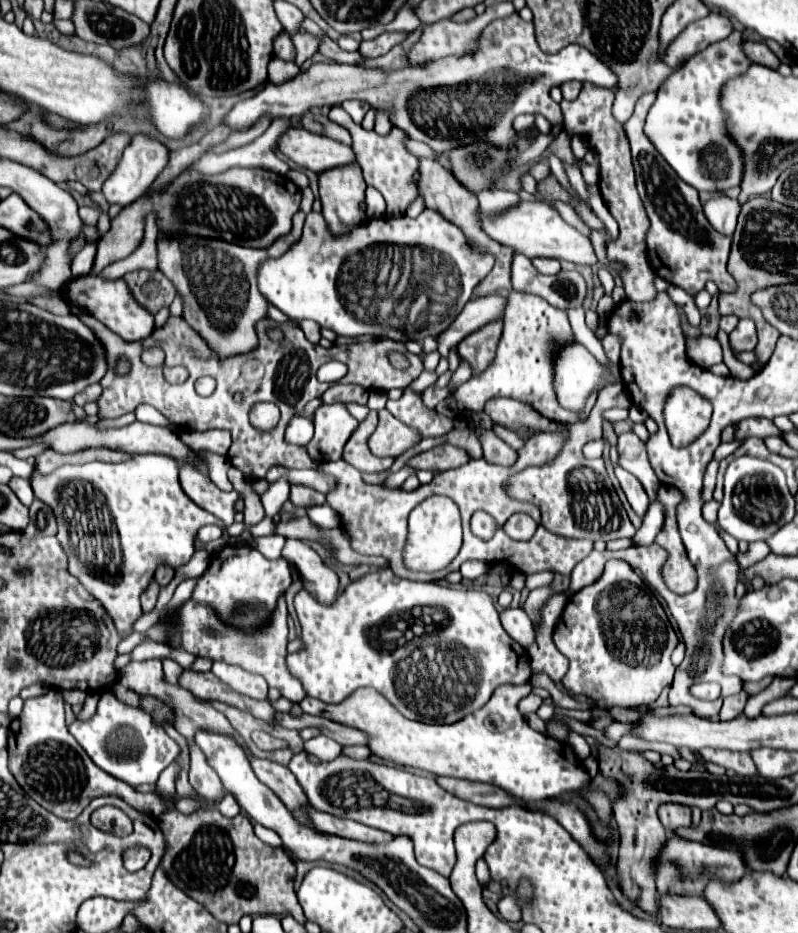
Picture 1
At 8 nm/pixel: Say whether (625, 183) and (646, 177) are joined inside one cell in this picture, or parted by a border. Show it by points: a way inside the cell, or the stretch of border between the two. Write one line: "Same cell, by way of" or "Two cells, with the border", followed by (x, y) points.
Two cells, with the border (624, 123), (624, 129), (632, 152), (637, 190), (650, 220), (649, 233), (647, 234), (647, 256), (649, 259)

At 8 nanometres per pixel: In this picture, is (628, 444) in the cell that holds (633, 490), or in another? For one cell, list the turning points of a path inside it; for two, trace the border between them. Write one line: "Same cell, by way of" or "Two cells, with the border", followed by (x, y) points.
Two cells, with the border (621, 467), (639, 480), (650, 501)

